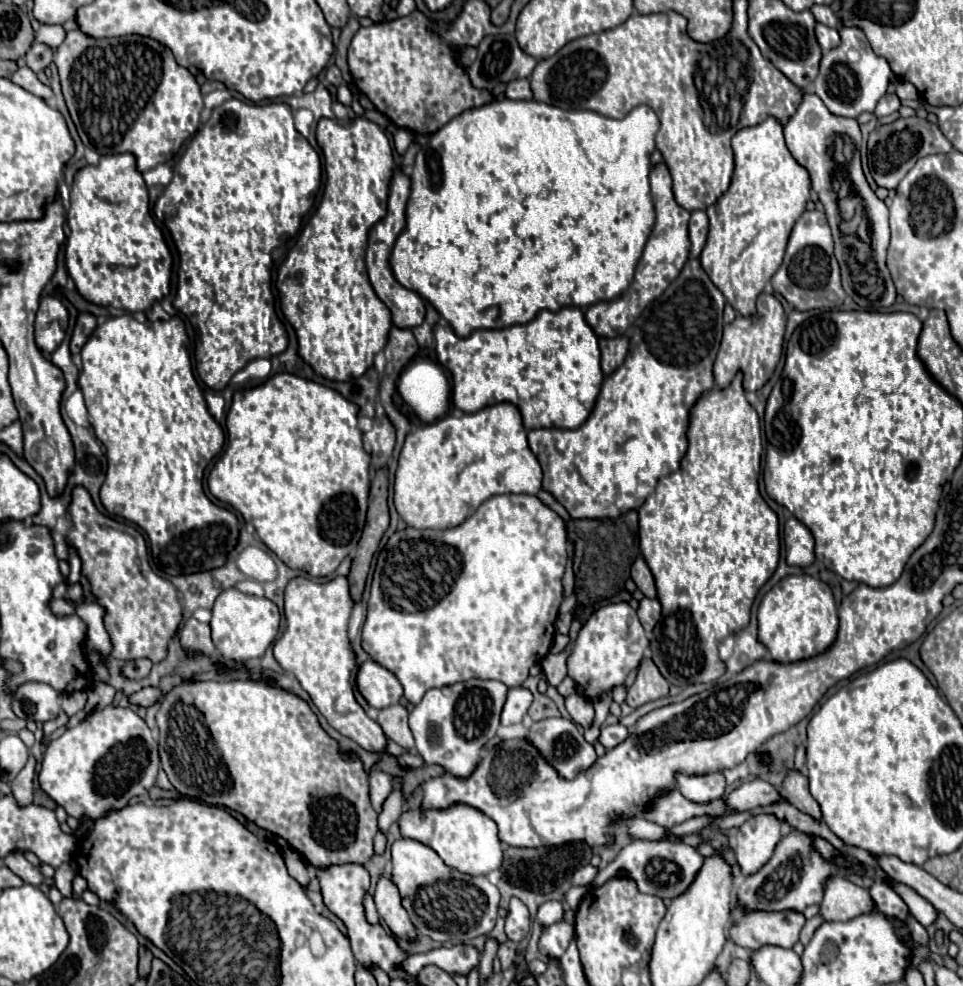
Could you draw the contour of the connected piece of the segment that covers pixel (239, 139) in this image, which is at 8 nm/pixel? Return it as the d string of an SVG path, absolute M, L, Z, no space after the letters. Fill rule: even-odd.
M228 99L212 109L208 121L190 139L184 155L174 165L170 185L154 203L156 219L170 229L180 253L174 307L186 317L194 317L196 325L200 325L196 369L210 389L222 391L248 361L278 355L288 347L286 329L274 307L272 251L282 237L292 237L300 231L302 219L318 193L320 177L320 157L296 131L290 105L280 101L256 105Z

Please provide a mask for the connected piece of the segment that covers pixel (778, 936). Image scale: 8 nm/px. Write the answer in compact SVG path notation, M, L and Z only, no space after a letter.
M736 907L730 917L734 943L752 951L766 945L792 949L806 921L802 913L740 913Z

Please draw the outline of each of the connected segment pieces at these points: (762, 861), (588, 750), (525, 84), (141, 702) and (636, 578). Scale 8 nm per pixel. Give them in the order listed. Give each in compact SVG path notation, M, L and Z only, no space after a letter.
M766 813L750 817L734 830L718 830L717 832L730 836L730 831L735 831L735 835L728 844L734 850L742 875L752 875L762 865L766 865L778 841L782 839L780 821L774 815L766 815Z
M558 717L558 719L542 719L542 721L536 721L536 723L530 725L528 739L532 741L534 747L538 747L540 753L544 753L544 757L548 761L552 761L552 765L556 767L556 771L562 777L566 777L566 779L576 777L578 773L586 771L596 761L594 745L584 739L584 735L578 729L578 725L574 721L570 721L570 719Z
M514 79L506 87L506 97L508 99L532 99L532 89L528 79Z
M144 687L144 689L140 689L140 691L136 691L136 693L130 695L130 703L148 709L154 703L158 703L162 697L164 695L162 695L162 689L160 687Z
M638 557L634 563L632 563L632 569L630 569L630 575L632 575L632 581L636 583L636 587L646 595L646 597L656 597L656 587L654 587L654 579L652 579L652 573L646 565L646 561L642 557Z

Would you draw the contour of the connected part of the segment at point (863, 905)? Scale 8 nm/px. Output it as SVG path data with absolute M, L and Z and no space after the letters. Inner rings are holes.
M832 875L826 881L824 897L820 903L820 915L824 921L848 921L872 909L874 905L866 889L840 875Z

